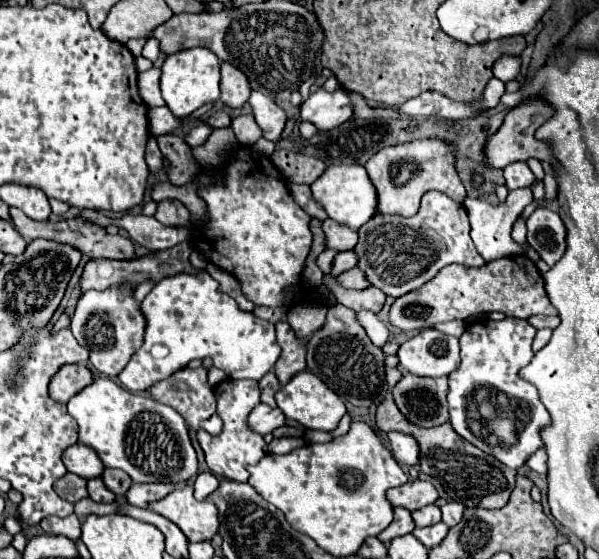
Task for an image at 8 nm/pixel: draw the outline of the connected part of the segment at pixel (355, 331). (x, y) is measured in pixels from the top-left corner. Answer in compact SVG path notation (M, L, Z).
M341 304L329 308L325 326L317 330L307 344L307 370L319 376L341 400L361 408L379 404L389 394L383 360L381 348L369 340L355 318L355 312Z

